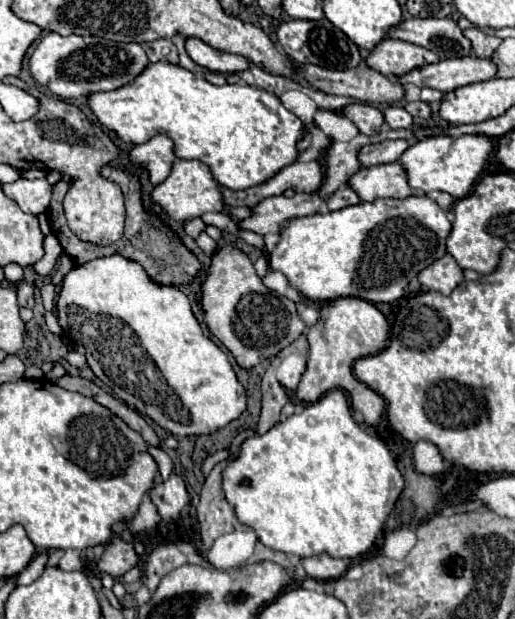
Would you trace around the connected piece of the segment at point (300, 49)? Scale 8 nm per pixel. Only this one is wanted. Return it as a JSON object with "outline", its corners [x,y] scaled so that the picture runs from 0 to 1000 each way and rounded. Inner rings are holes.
{"outline":[[[625,29],[625,32],[559,32],[559,36],[544,39],[540,65],[544,65],[548,78],[555,81],[555,87],[571,100],[586,100],[586,103],[614,103],[614,107],[641,110],[641,113],[672,113],[672,110],[695,107],[703,97],[695,74],[680,71],[680,65],[672,65],[672,55],[656,52],[656,45],[649,45],[649,39],[641,39],[641,32],[633,32],[633,29]]]}

